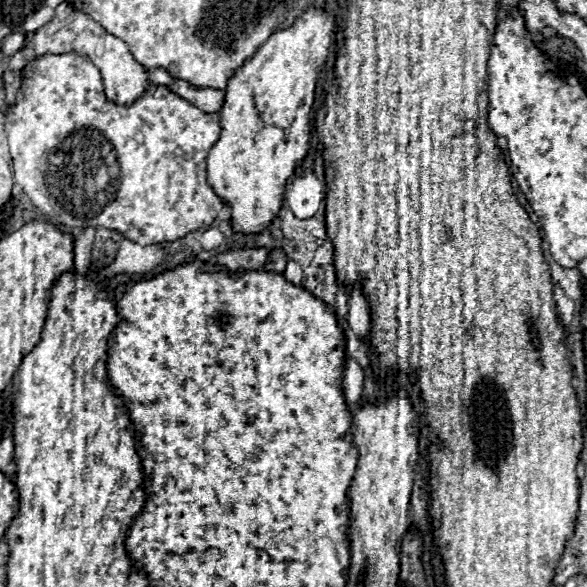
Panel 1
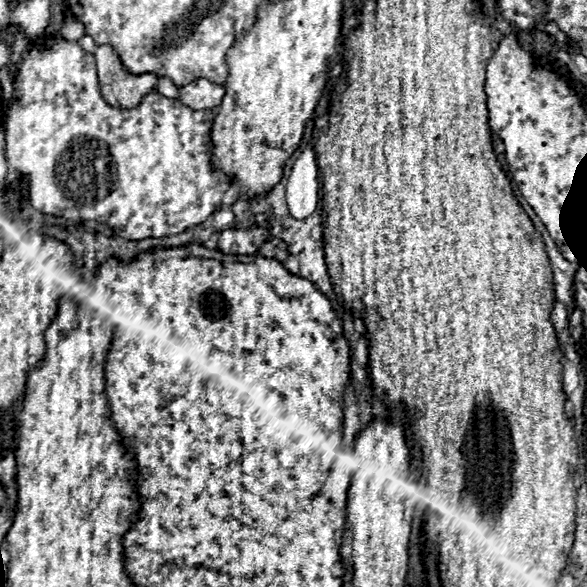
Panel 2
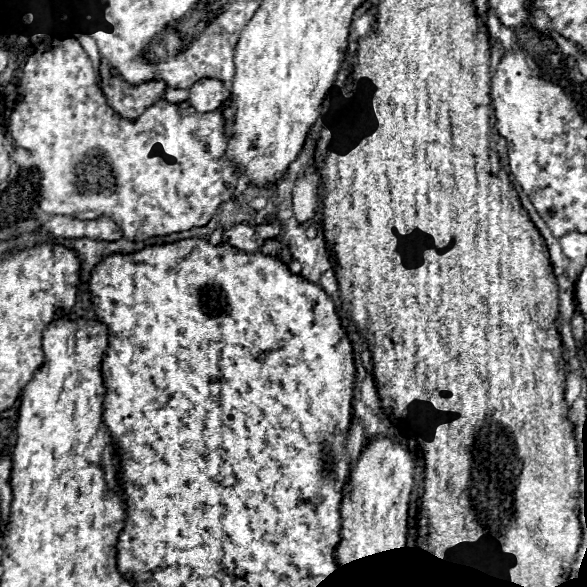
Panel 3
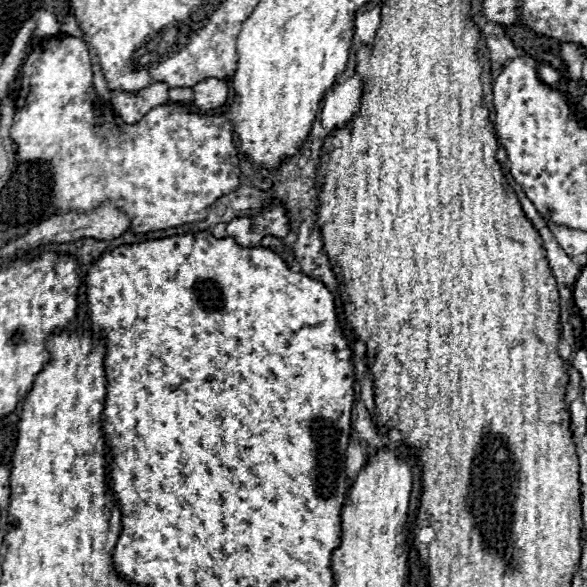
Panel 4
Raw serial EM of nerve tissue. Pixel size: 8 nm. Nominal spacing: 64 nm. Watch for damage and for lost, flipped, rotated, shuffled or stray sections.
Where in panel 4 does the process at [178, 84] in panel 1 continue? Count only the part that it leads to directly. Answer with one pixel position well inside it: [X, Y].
[210, 93]

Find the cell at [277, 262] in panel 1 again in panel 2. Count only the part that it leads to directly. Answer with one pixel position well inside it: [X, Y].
[274, 249]

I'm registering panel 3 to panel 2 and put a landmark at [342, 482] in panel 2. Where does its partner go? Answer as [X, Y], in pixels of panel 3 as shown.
[338, 480]

